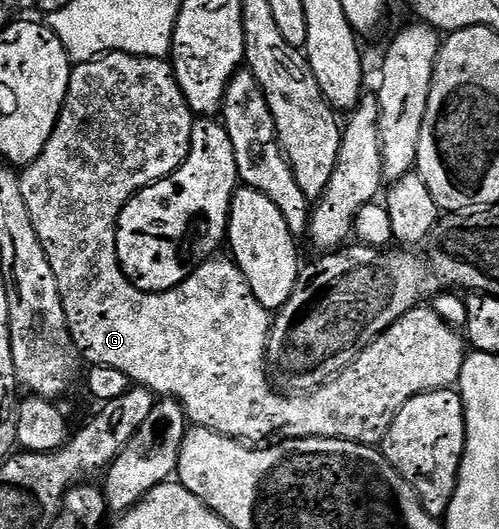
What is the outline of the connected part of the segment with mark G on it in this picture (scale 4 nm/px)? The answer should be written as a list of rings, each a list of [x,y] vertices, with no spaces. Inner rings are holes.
[[[105,52],[86,64],[76,64],[70,74],[68,93],[64,99],[64,109],[60,111],[58,122],[54,126],[54,134],[50,134],[50,142],[38,154],[33,164],[27,165],[20,172],[20,185],[22,186],[22,198],[26,198],[26,210],[30,210],[30,222],[34,222],[34,234],[38,234],[38,242],[42,242],[42,250],[46,250],[46,258],[50,262],[50,270],[54,270],[54,278],[58,282],[58,294],[62,298],[62,310],[66,310],[66,322],[70,334],[74,338],[74,346],[80,352],[81,357],[89,365],[101,364],[102,366],[114,366],[114,370],[122,370],[132,379],[133,385],[148,388],[160,398],[176,400],[184,408],[184,415],[197,428],[209,428],[218,434],[230,437],[231,440],[241,442],[264,442],[269,438],[287,438],[301,440],[302,438],[334,438],[346,442],[358,442],[359,444],[379,445],[384,435],[390,430],[398,410],[423,392],[436,392],[439,388],[452,388],[459,385],[464,357],[466,355],[466,340],[460,336],[453,325],[447,324],[431,306],[417,306],[412,308],[398,322],[394,322],[386,331],[377,336],[371,344],[362,349],[354,363],[348,364],[333,380],[320,388],[307,394],[285,394],[277,390],[268,371],[268,335],[272,332],[273,317],[269,309],[254,298],[254,290],[250,290],[250,282],[238,270],[238,266],[231,259],[213,258],[205,260],[196,268],[177,288],[161,290],[159,292],[143,292],[128,281],[128,276],[120,269],[118,254],[116,253],[116,224],[120,221],[122,210],[128,204],[131,196],[141,192],[145,184],[153,184],[155,180],[169,176],[175,168],[188,156],[190,150],[190,134],[192,133],[192,121],[194,113],[192,107],[186,102],[182,90],[176,81],[176,71],[172,69],[167,59],[159,56],[135,56],[125,52]]]

